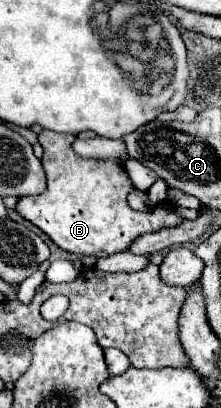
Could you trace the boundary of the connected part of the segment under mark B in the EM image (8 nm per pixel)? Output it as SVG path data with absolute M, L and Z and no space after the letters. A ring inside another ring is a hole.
M42 131L38 141L43 147L41 162L48 185L46 191L36 197L20 197L16 211L42 229L60 249L78 255L106 257L126 251L142 233L182 223L182 217L168 205L158 205L146 213L130 209L126 197L132 189L132 181L124 165L110 159L84 159L76 155L72 151L74 135Z

